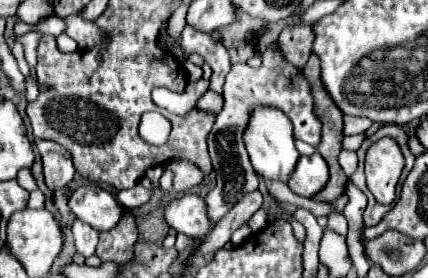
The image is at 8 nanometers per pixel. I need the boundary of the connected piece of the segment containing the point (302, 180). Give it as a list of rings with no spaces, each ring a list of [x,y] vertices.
[[[314,152],[312,156],[300,156],[294,174],[288,180],[288,186],[294,194],[312,198],[326,184],[326,178],[328,178],[326,162],[318,152]]]

